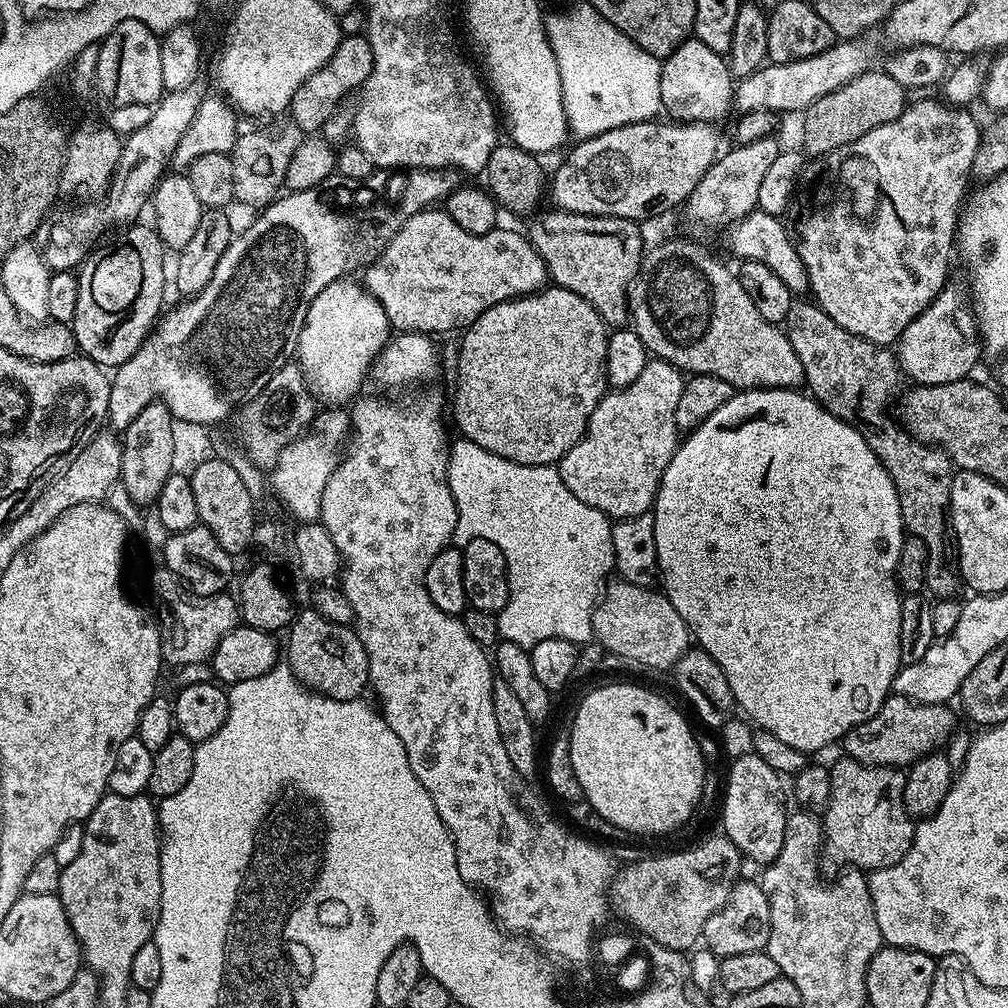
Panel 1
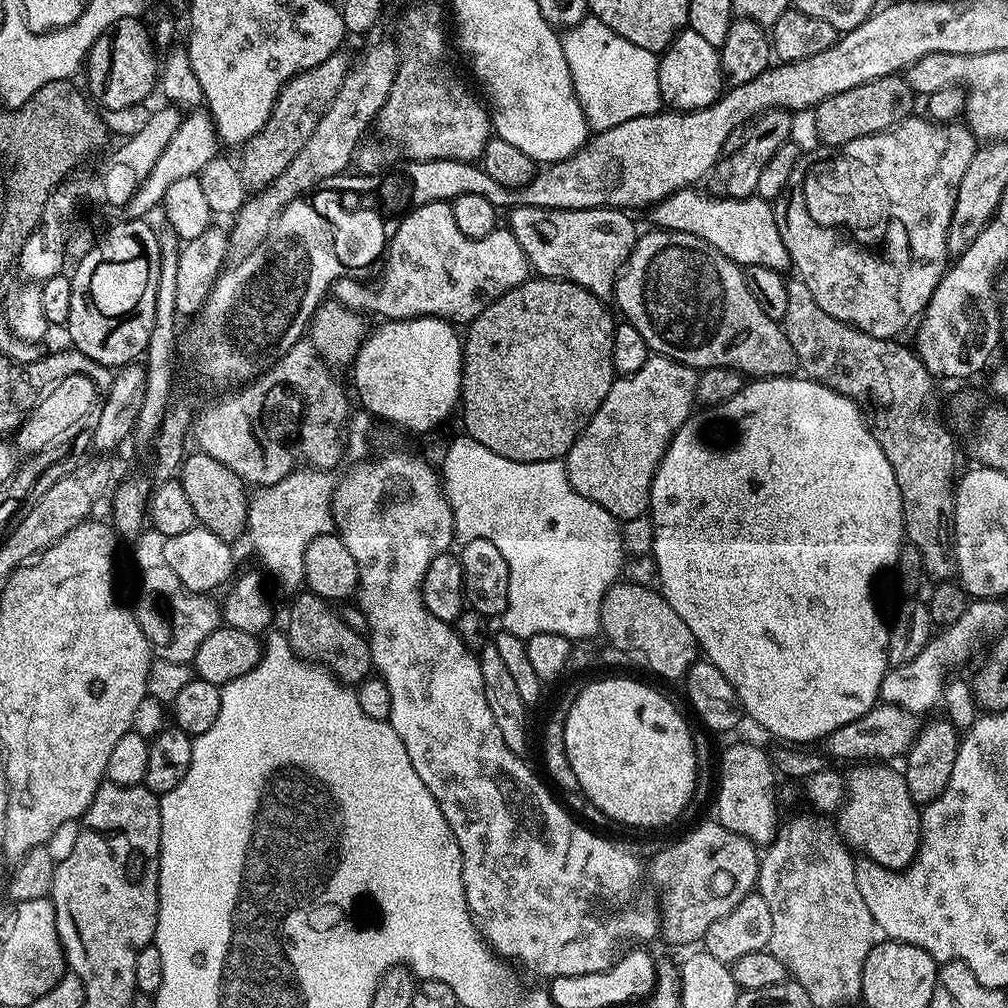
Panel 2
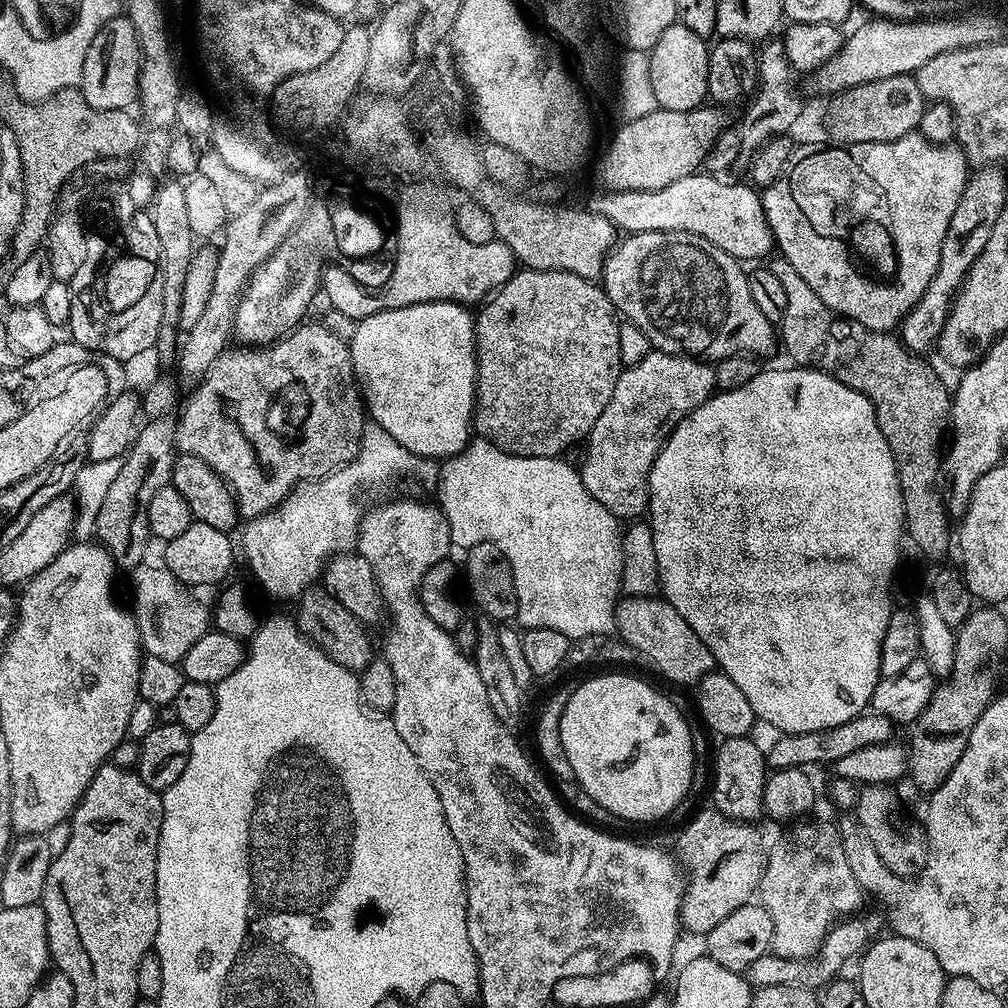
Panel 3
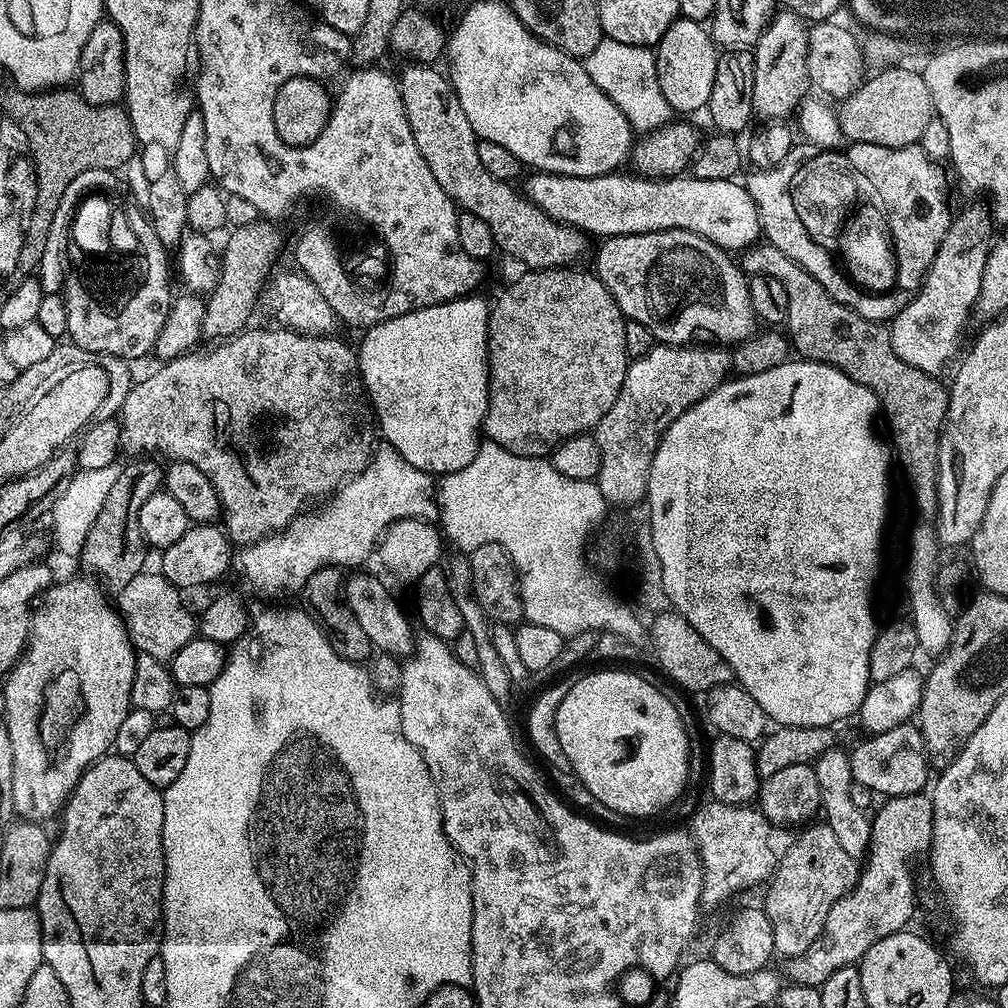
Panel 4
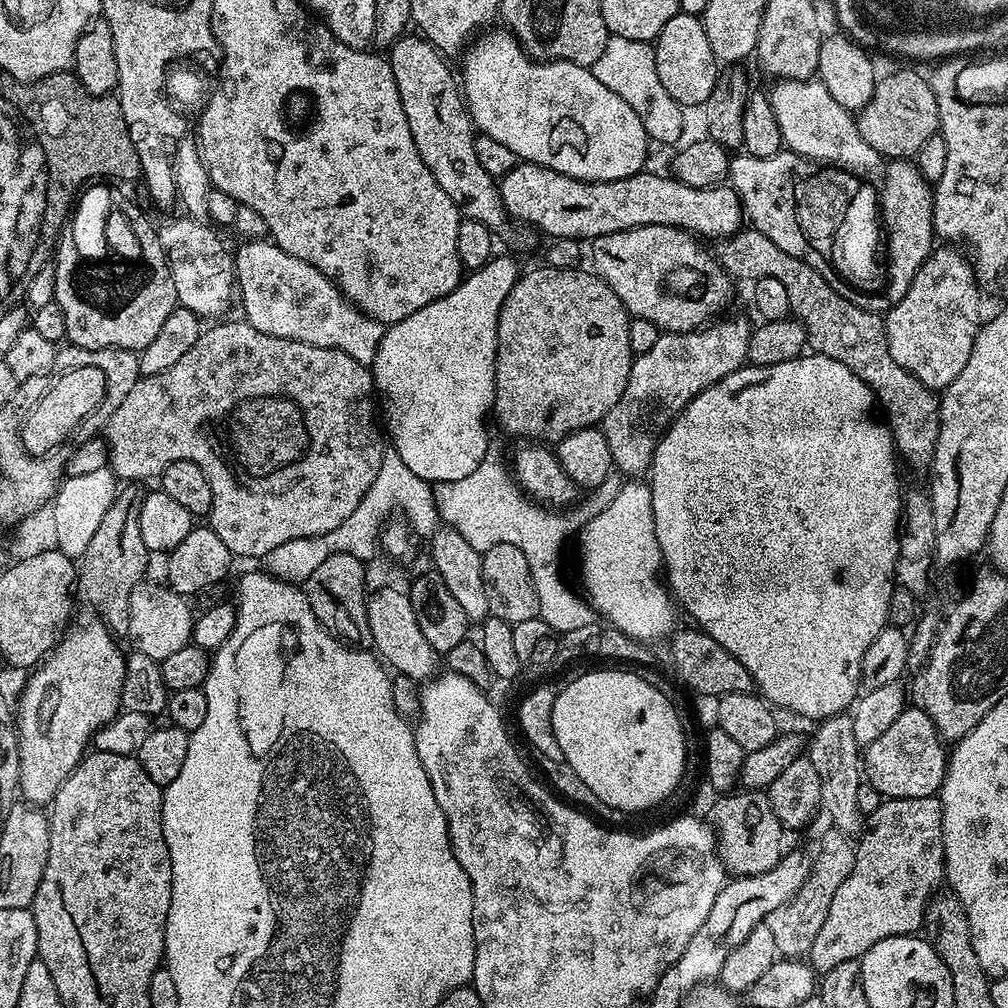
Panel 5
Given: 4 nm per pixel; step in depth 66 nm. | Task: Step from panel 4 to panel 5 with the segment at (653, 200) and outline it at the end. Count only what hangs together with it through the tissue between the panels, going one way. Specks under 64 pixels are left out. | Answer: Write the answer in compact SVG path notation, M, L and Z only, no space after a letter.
M520 162L517 163L514 170L510 170L510 174L499 177L498 187L504 203L504 210L513 221L520 220L516 222L537 233L545 232L546 235L552 236L550 238L574 239L579 242L591 242L602 234L625 232L631 228L650 226L651 224L683 228L700 238L705 238L704 236L727 238L733 236L735 232L741 231L746 220L738 194L731 186L695 188L686 186L668 174L655 176L651 170L617 180L579 180L570 178L566 174L558 174L556 167L543 168L537 164Z

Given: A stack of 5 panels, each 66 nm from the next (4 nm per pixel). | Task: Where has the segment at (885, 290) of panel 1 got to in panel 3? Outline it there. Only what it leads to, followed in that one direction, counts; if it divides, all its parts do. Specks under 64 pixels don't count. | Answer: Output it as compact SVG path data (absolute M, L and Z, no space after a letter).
M919 131L890 142L849 144L846 149L850 163L864 167L886 190L892 190L890 196L896 224L892 238L898 266L895 275L874 278L871 271L859 272L855 262L848 260L847 247L832 248L833 241L826 235L826 230L816 228L808 218L808 204L804 202L804 206L800 206L796 200L798 194L788 190L789 172L763 189L764 213L778 252L780 248L779 255L794 266L810 290L814 290L830 310L875 332L892 332L920 301L922 294L926 294L926 286L930 286L938 270L942 242L950 218L954 218L954 210L962 198L962 190L968 185L970 165L964 151L955 143L935 144Z

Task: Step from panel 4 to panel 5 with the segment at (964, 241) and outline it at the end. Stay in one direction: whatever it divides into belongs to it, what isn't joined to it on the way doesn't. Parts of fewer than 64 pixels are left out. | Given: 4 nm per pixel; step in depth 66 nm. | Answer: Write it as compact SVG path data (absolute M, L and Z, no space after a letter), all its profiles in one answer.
M933 247L918 274L914 274L910 290L884 316L890 358L927 388L948 388L962 374L970 350L974 350L974 338L982 323L980 291L972 261L959 247Z

